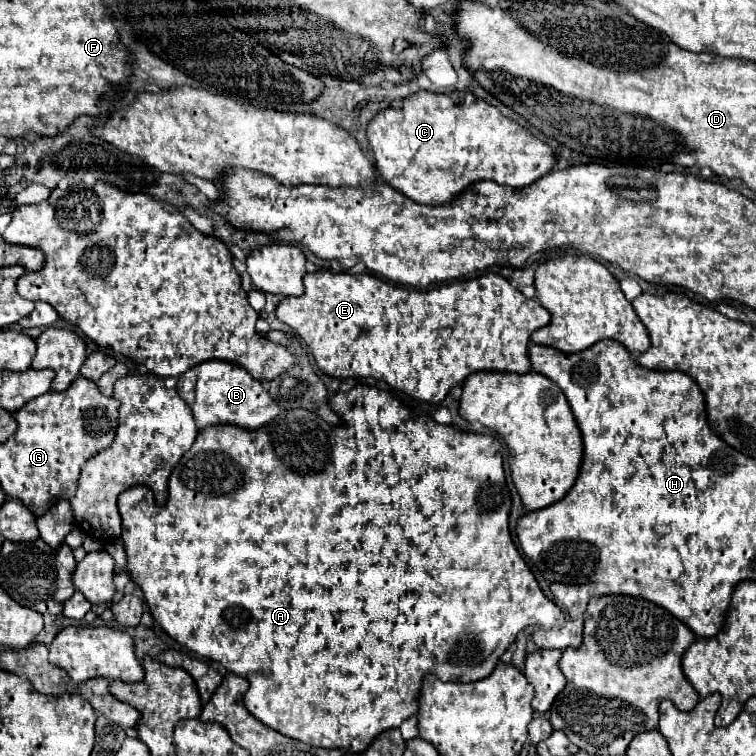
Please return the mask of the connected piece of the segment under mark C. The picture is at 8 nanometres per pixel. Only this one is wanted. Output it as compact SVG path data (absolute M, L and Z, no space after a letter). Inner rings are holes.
M417 91L405 97L399 109L387 107L379 111L369 121L367 141L383 181L393 185L397 191L405 193L409 199L425 205L447 203L453 199L453 195L461 193L471 183L481 179L521 189L547 175L555 165L555 153L547 143L543 143L525 127L507 119L495 107L491 107L489 103L485 103L469 91L453 91L443 95Z

